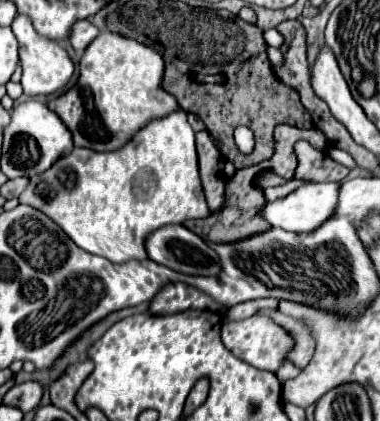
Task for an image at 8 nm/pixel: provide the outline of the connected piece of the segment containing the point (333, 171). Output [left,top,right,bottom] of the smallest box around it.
[265,140,349,200]

